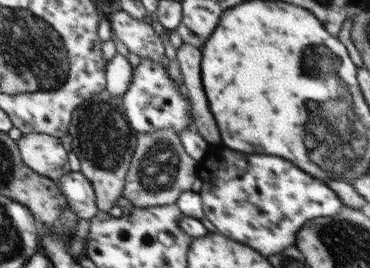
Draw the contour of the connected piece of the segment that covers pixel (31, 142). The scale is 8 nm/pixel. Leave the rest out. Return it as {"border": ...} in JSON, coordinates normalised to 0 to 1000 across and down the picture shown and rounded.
{"border":[[[84,496],[62,500],[46,530],[62,601],[95,642],[157,672],[186,646],[181,556],[151,511]]]}

